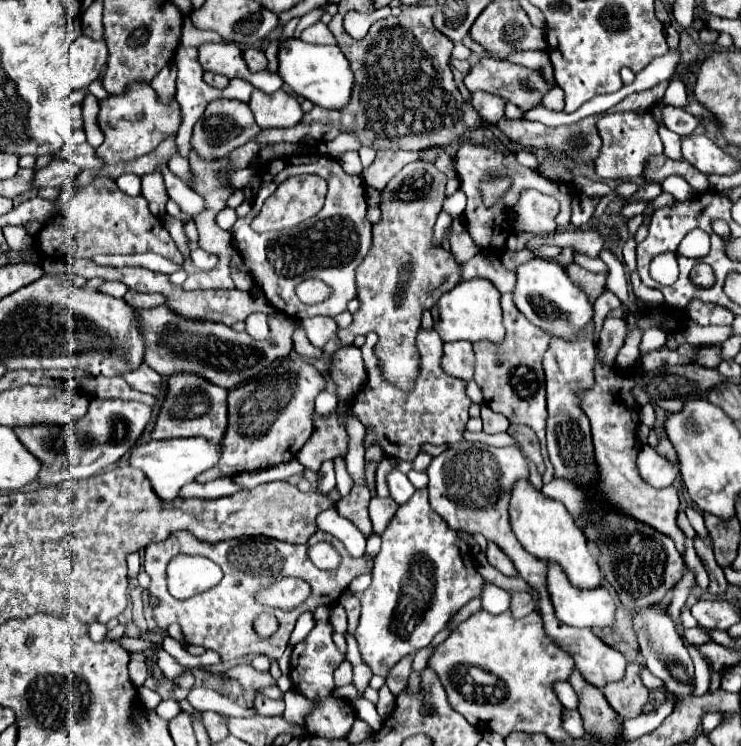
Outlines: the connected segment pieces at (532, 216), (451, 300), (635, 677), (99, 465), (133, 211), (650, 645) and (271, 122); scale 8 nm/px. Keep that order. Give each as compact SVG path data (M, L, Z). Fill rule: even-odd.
M523 190L515 214L515 230L517 232L533 232L533 234L551 234L557 230L555 216L559 210L559 202L551 196L545 196L537 190Z
M473 278L473 280L461 282L453 290L445 292L435 306L435 312L439 316L439 320L435 320L435 330L439 332L441 340L443 342L455 342L455 340L503 342L505 326L503 326L499 298L501 298L501 292L485 278Z
M629 664L627 666L627 674L621 682L615 684L607 684L603 688L605 698L609 700L609 704L627 720L627 718L635 718L649 696L649 690L643 686L641 682L641 672L645 670L643 664Z
M91 398L87 416L73 430L61 426L25 426L21 430L15 428L15 434L41 460L43 468L39 472L39 482L49 486L71 478L89 478L119 462L129 450L133 450L149 422L151 408L147 404L121 398Z
M97 178L89 186L81 188L71 208L51 218L36 238L41 252L48 253L51 250L55 255L65 252L75 259L91 259L95 254L155 252L175 264L183 264L183 256L177 250L173 238L169 238L163 220L149 212L147 200L143 196L131 198L123 194L115 180L109 178Z
M661 604L647 606L645 610L637 610L633 614L633 628L637 634L637 642L641 648L641 654L645 658L645 666L665 682L665 690L675 696L691 696L693 690L693 662L689 658L689 652L681 640L681 636L675 630L675 622L667 614L667 610Z
M255 88L249 106L259 128L287 128L295 126L303 118L299 100L287 94L285 90L277 90L275 94L265 94L263 90Z

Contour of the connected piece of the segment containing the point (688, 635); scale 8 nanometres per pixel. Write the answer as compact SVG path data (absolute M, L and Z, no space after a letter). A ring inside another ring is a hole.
M701 628L685 630L685 632L683 632L683 638L687 640L687 644L693 644L693 646L701 646L701 644L705 644L705 642L711 640L711 638L705 634L705 630L701 630Z

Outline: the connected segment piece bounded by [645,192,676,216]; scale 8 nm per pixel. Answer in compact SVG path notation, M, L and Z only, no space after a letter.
M663 192L655 200L651 202L651 204L649 205L649 210L645 212L645 216L649 216L651 212L654 212L655 210L659 208L662 208L667 205L668 206L672 205L675 201L676 199L674 198L673 195Z

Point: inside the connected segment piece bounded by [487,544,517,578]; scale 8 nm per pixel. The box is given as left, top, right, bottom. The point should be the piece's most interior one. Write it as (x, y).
(496, 556)

